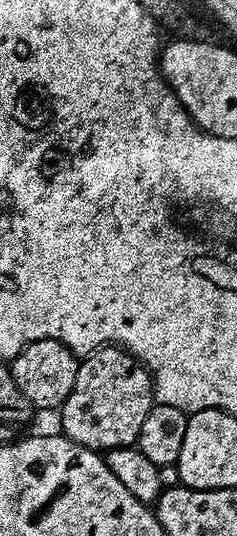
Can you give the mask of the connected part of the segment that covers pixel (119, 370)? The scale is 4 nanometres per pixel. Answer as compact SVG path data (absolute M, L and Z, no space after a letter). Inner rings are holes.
M110 344L80 359L75 388L71 388L71 396L67 396L67 400L59 408L59 430L64 437L87 447L88 450L108 452L120 446L133 446L143 428L143 420L147 420L147 412L151 412L154 404L153 379L149 371L129 351L116 344Z

